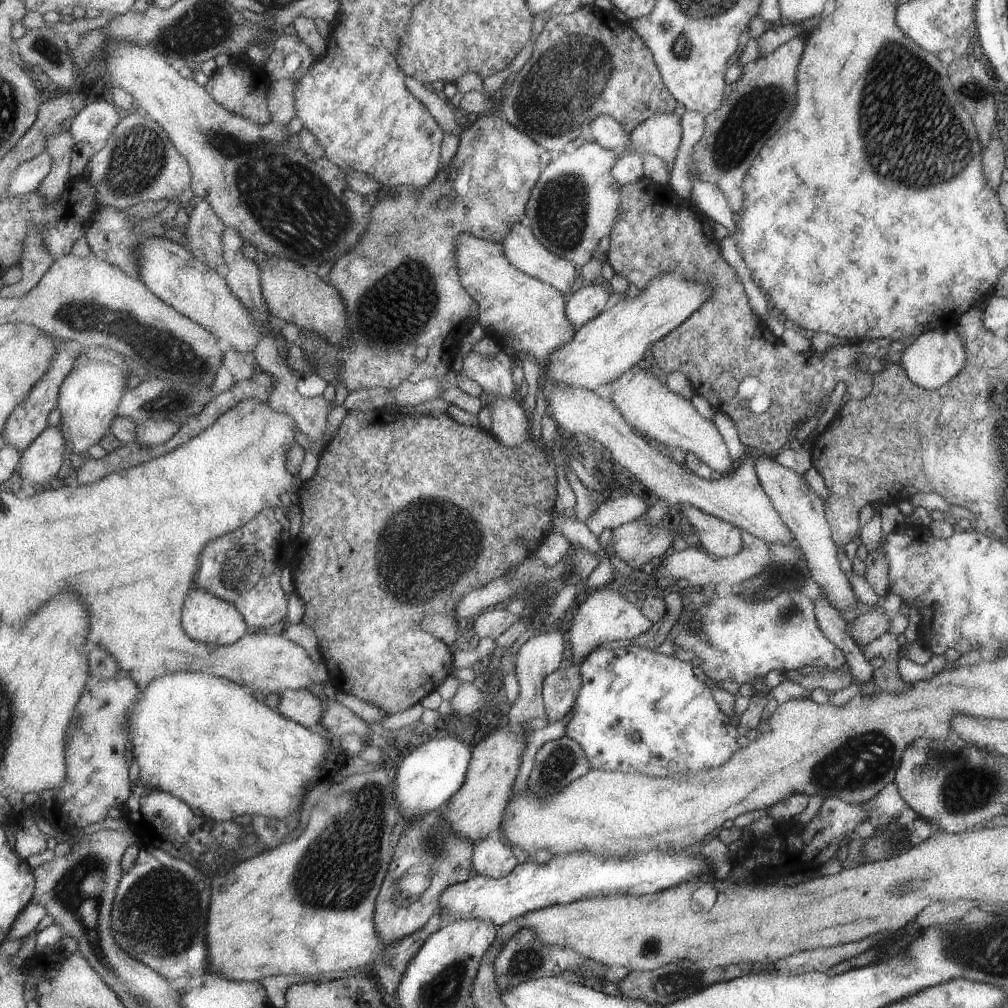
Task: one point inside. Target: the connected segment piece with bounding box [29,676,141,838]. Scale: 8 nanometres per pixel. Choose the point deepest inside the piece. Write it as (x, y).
(98, 752)

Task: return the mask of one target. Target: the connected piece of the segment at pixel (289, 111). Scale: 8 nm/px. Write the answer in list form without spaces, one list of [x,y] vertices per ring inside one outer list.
[[[281,78],[269,84],[267,110],[269,114],[273,114],[273,122],[289,124],[293,118],[297,118],[297,108],[295,108],[297,100],[295,100],[293,80],[295,78]]]

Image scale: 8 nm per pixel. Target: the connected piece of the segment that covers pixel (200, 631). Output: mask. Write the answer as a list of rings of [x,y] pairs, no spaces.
[[[201,588],[191,590],[187,598],[187,604],[183,608],[183,628],[193,640],[203,642],[207,646],[233,646],[251,632],[251,626],[247,624],[243,612],[235,604],[221,600],[219,596],[213,596],[211,592]]]

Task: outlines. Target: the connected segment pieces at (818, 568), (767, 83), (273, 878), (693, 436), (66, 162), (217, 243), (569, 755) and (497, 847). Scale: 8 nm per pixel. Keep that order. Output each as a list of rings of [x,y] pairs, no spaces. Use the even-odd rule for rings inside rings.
[[[755,456],[755,474],[759,478],[759,484],[763,486],[763,492],[767,492],[767,496],[771,498],[771,504],[775,506],[775,510],[783,516],[783,522],[789,526],[793,540],[797,544],[797,548],[803,552],[811,580],[819,586],[823,598],[843,616],[847,616],[849,612],[855,614],[855,620],[859,616],[857,604],[859,600],[855,598],[851,584],[847,580],[847,576],[843,574],[843,570],[839,568],[839,554],[837,554],[837,544],[833,540],[833,532],[831,532],[831,524],[827,520],[827,510],[825,510],[825,498],[819,498],[803,480],[801,474],[781,466],[779,462],[773,460],[773,456]]]
[[[795,36],[771,54],[751,62],[743,70],[741,78],[731,86],[723,106],[705,116],[705,132],[701,140],[695,142],[687,166],[691,184],[695,180],[703,180],[717,186],[733,214],[737,214],[743,204],[741,182],[745,178],[745,170],[749,168],[763,142],[783,124],[785,116],[789,116],[789,110],[795,104],[795,74],[803,56],[803,48],[805,38]]]
[[[383,768],[355,774],[325,794],[313,810],[309,828],[293,844],[281,844],[275,850],[261,852],[233,866],[223,876],[211,874],[215,892],[209,922],[211,970],[207,972],[233,982],[263,982],[273,976],[347,976],[363,972],[369,964],[377,964],[381,952],[387,950],[377,928],[377,898],[393,864],[393,846],[381,846],[379,834],[395,834],[399,816],[401,804],[397,798],[397,772],[393,768],[391,774]]]
[[[637,370],[625,386],[619,386],[611,392],[609,400],[623,414],[627,424],[647,440],[655,440],[667,448],[681,448],[697,454],[697,458],[719,474],[727,474],[731,470],[731,458],[725,442],[721,440],[711,418],[701,416],[693,402],[683,398],[671,388],[659,382],[657,370]]]
[[[63,130],[59,136],[51,136],[49,138],[49,144],[47,144],[47,152],[53,156],[55,164],[53,164],[53,170],[49,174],[49,178],[41,184],[41,192],[45,194],[45,198],[49,202],[57,202],[63,194],[63,190],[67,188],[67,184],[71,182],[71,176],[69,176],[69,170],[73,166],[73,160],[75,160],[75,154],[71,152],[77,138],[73,136],[75,132],[69,130]]]
[[[203,200],[197,202],[197,206],[189,214],[189,234],[187,234],[187,246],[189,250],[205,260],[211,268],[217,268],[225,260],[223,250],[223,234],[227,230],[227,224],[223,218],[215,212],[211,202]]]
[[[567,736],[539,748],[533,764],[527,790],[529,794],[539,796],[539,802],[561,794],[591,770],[583,746]]]
[[[489,836],[475,846],[475,874],[503,880],[521,864],[521,854],[503,836]]]

